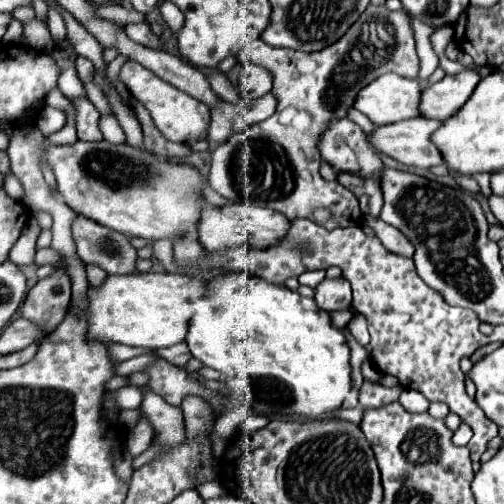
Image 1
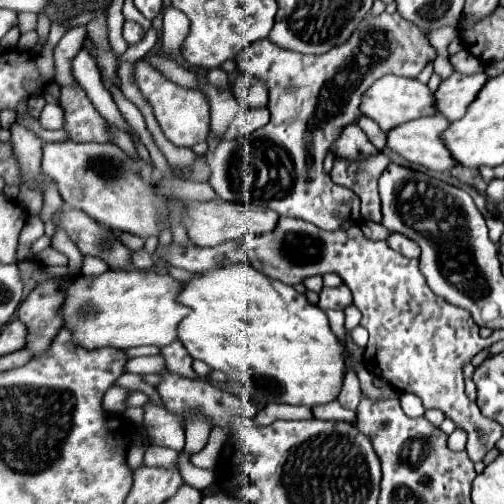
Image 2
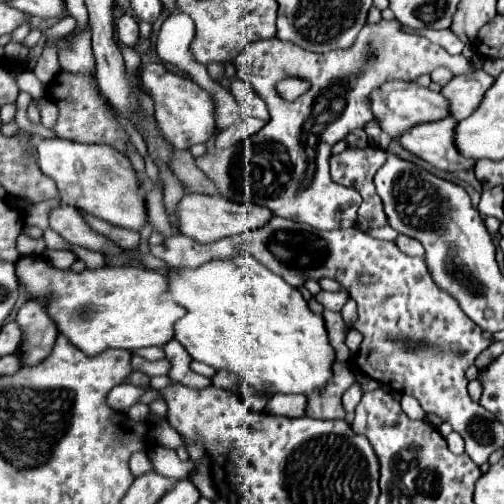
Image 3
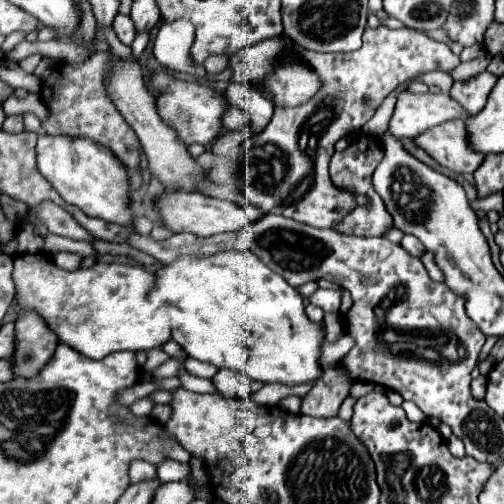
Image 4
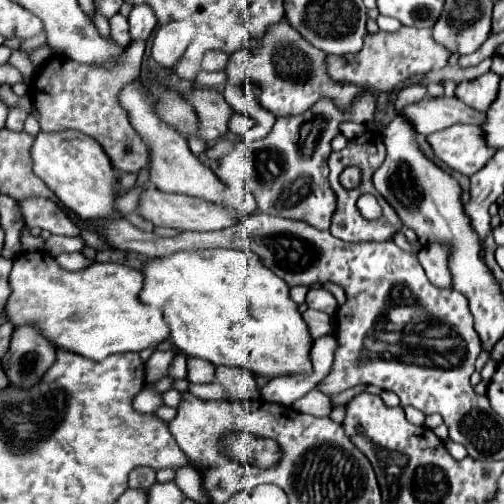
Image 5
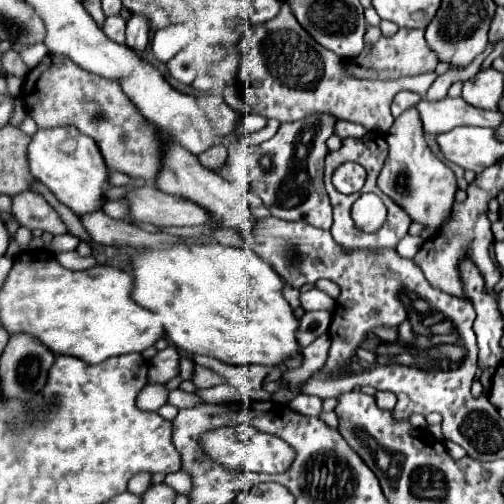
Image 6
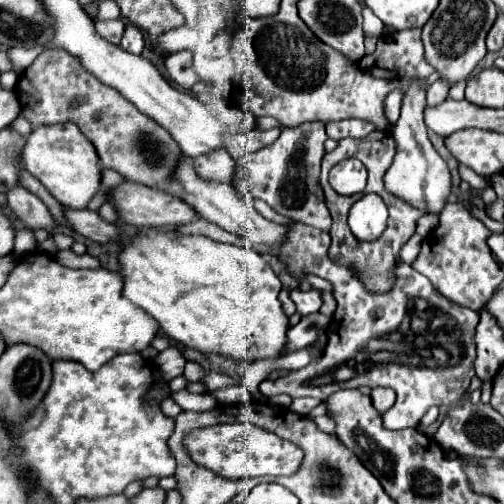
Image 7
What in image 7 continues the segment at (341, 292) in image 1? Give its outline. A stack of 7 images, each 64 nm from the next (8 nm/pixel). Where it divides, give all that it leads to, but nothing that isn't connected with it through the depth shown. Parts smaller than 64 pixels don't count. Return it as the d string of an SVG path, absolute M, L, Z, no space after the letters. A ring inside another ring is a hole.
M294 288L292 292L290 292L290 296L292 296L292 300L296 302L296 308L298 308L298 312L302 314L302 316L308 316L308 314L312 314L312 312L318 312L320 308L322 308L322 294L318 292L318 290L308 290L308 292L304 292L304 290L300 290L300 288Z

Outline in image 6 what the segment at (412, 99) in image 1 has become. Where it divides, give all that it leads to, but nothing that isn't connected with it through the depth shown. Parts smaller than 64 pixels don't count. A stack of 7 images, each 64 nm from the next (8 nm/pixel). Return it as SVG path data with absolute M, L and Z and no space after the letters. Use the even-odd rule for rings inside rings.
M444 98L440 102L420 100L420 104L416 104L416 110L426 134L442 134L456 126L496 128L496 124L502 122L502 116L498 112L474 108L462 98Z

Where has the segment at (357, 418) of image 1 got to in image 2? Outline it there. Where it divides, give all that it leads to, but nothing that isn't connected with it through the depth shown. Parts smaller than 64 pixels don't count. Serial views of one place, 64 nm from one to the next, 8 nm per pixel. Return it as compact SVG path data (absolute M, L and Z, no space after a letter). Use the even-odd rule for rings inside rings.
M338 402L336 404L326 404L324 408L318 408L312 414L316 418L322 418L322 420L346 420L346 422L352 422L352 424L356 422L356 412L342 408Z

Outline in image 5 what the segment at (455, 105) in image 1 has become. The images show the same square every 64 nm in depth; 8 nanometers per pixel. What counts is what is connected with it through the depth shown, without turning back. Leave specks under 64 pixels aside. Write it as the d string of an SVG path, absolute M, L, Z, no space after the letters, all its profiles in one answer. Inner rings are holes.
M486 72L474 80L460 82L456 88L456 98L478 112L486 112L488 106L492 104L492 100L496 98L498 82L500 82L498 74Z

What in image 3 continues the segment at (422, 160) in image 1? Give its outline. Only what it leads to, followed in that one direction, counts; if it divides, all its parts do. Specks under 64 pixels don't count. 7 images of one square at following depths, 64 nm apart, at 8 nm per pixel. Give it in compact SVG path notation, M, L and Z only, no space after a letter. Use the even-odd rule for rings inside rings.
M446 116L436 122L422 122L412 126L408 132L398 136L396 140L414 156L420 160L432 164L438 170L444 172L456 172L470 168L474 162L464 160L456 152L456 146L452 146L452 132L456 128L456 120L452 116Z

